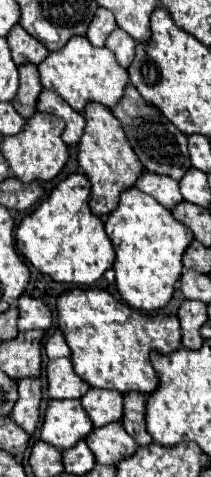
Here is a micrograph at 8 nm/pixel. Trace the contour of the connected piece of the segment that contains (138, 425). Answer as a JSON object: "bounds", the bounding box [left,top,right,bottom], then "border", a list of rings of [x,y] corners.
{"bounds":[123,392,151,446],"border":[[[127,392],[123,394],[123,428],[127,430],[129,436],[133,436],[133,440],[139,446],[147,446],[151,442],[151,436],[145,430],[143,424],[143,404],[145,404],[145,394],[141,392]]]}

